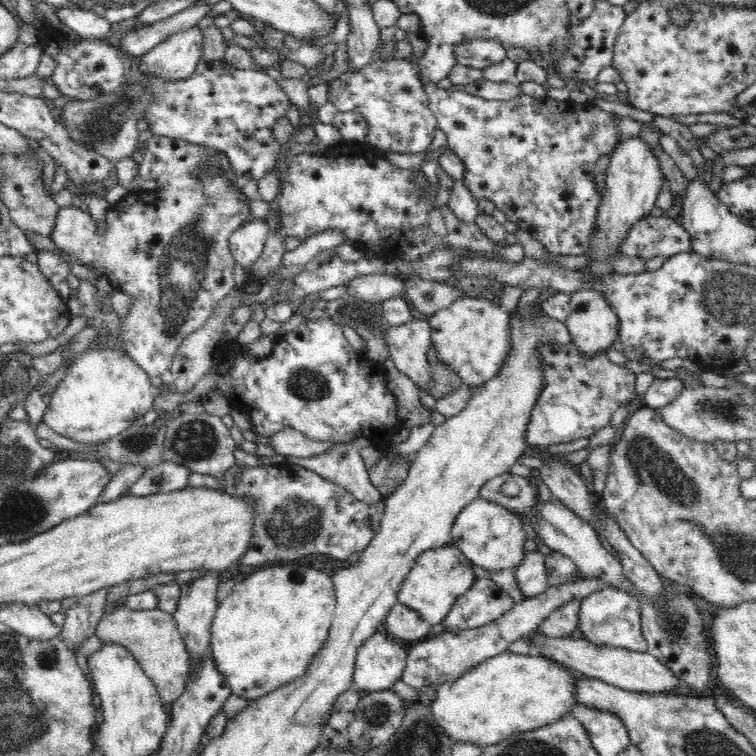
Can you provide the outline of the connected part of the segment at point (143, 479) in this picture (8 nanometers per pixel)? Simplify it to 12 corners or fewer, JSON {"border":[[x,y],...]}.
{"border":[[164,462],[147,468],[127,494],[148,496],[188,487],[191,471]]}

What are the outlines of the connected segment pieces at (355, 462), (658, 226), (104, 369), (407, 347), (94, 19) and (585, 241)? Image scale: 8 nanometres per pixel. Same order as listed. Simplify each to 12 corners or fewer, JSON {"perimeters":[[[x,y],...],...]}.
{"perimeters":[[[368,440],[336,443],[312,458],[286,461],[312,470],[374,504],[385,496],[372,484],[360,450]],[[676,213],[644,216],[618,247],[644,261],[692,252]],[[118,349],[86,350],[43,422],[96,447],[153,408],[150,377]],[[428,318],[390,327],[396,368],[430,394]],[[53,6],[83,39],[107,40],[112,23],[93,10]],[[423,83],[462,179],[586,255],[622,116]]]}

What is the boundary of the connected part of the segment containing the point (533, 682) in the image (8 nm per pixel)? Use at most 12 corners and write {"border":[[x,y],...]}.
{"border":[[508,650],[444,681],[430,706],[483,750],[578,704],[576,677]]}

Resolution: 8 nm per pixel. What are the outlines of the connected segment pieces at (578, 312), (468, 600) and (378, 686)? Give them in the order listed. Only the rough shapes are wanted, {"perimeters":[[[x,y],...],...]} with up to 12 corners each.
{"perimeters":[[[592,287],[570,295],[565,323],[588,358],[607,352],[621,324]],[[477,577],[441,624],[448,632],[498,620],[514,598]],[[376,631],[358,649],[354,688],[367,694],[402,678],[407,652]]]}

